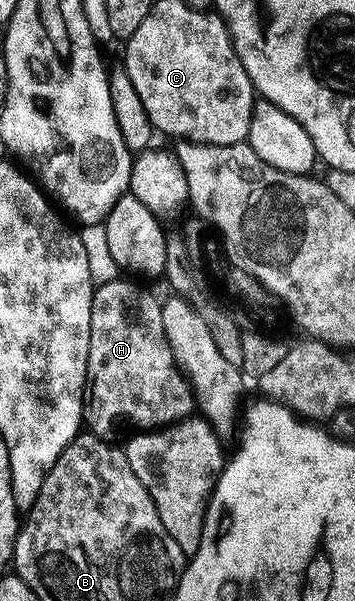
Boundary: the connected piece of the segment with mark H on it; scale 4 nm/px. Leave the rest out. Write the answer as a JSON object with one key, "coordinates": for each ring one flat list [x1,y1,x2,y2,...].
{"coordinates":[[118,277,94,286,91,301,91,345,87,349,87,394,83,404,83,423,92,434,112,436,117,423,130,423,133,429,160,429,190,418,197,407,197,396,184,371,177,365,167,333,163,333,160,298]]}

